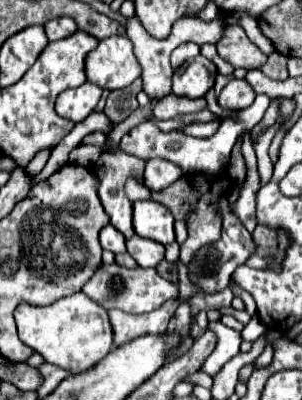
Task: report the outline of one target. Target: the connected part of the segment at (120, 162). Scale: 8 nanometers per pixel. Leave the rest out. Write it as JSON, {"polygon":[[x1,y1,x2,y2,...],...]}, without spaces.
{"polygon":[[117,151,103,153,97,163,101,163,101,167,95,165,95,173,101,179,99,199,111,219,111,225,117,227,129,239,135,235,135,231,133,231,133,203,125,195,125,181,143,177,147,161]]}

